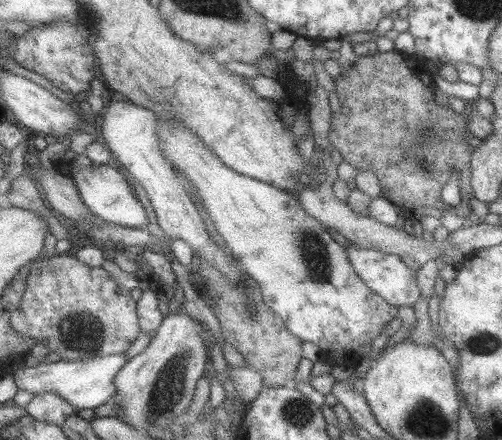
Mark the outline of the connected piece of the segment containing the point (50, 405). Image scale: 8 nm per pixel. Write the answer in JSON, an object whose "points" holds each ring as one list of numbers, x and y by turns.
{"points":[[54,392,36,394,26,406,27,414,38,421,64,424,66,418,77,414,78,409,74,408,69,401]]}

